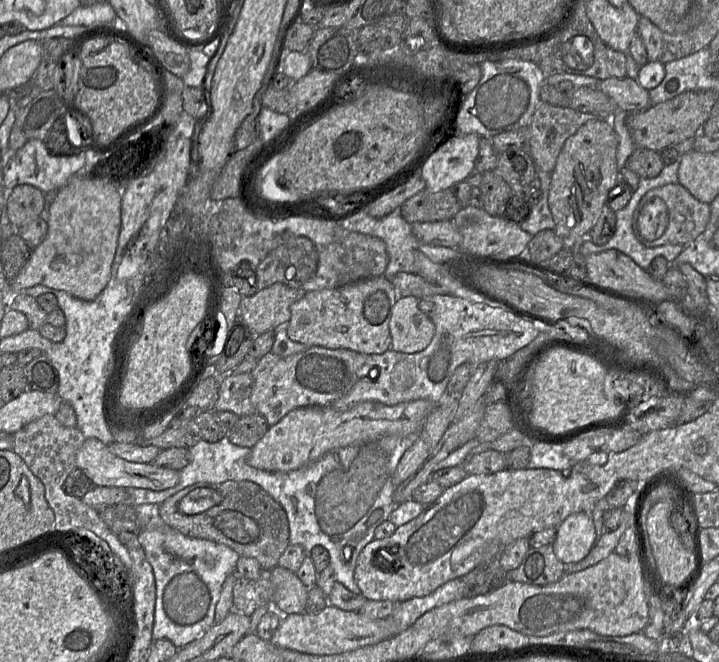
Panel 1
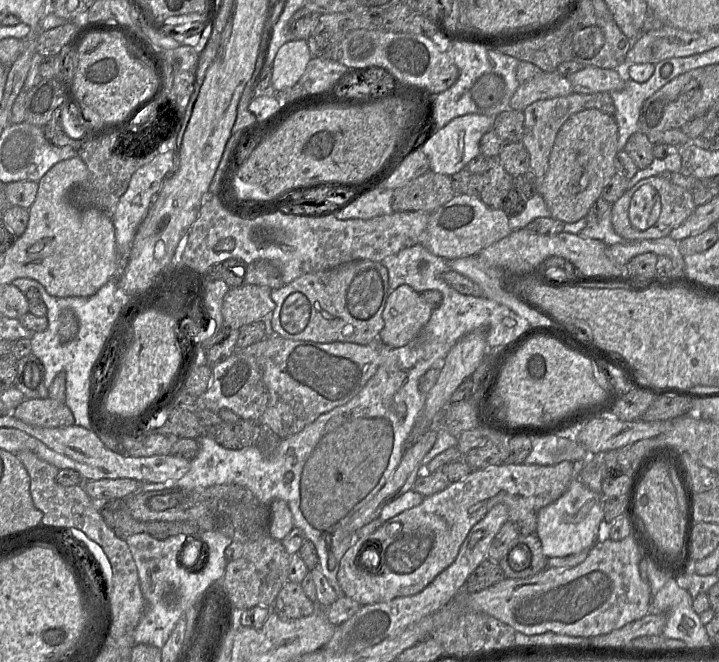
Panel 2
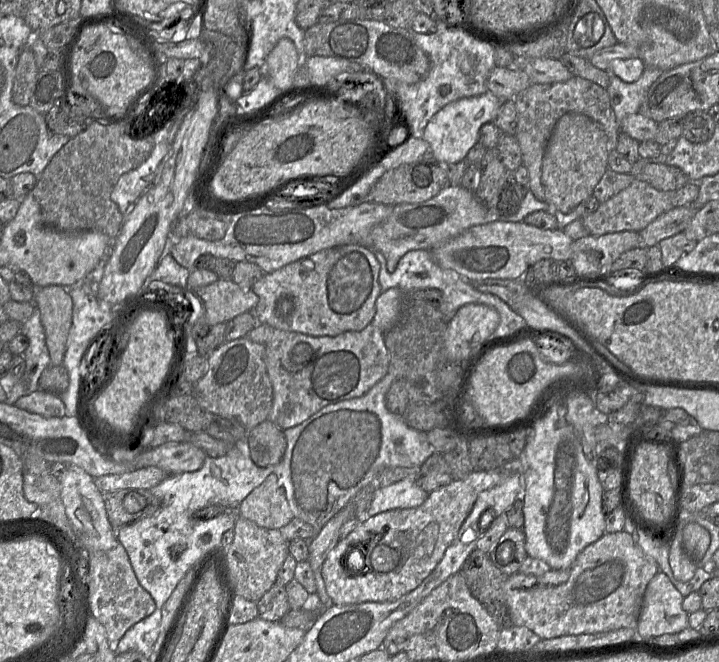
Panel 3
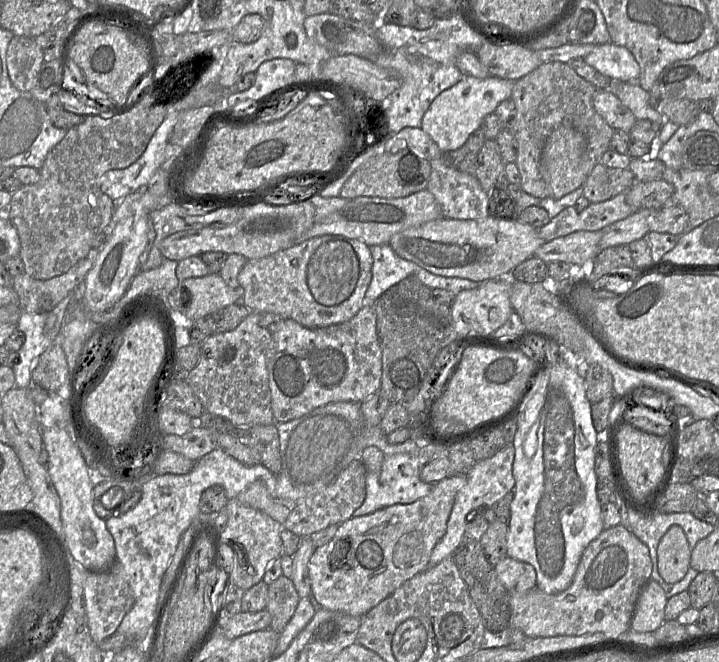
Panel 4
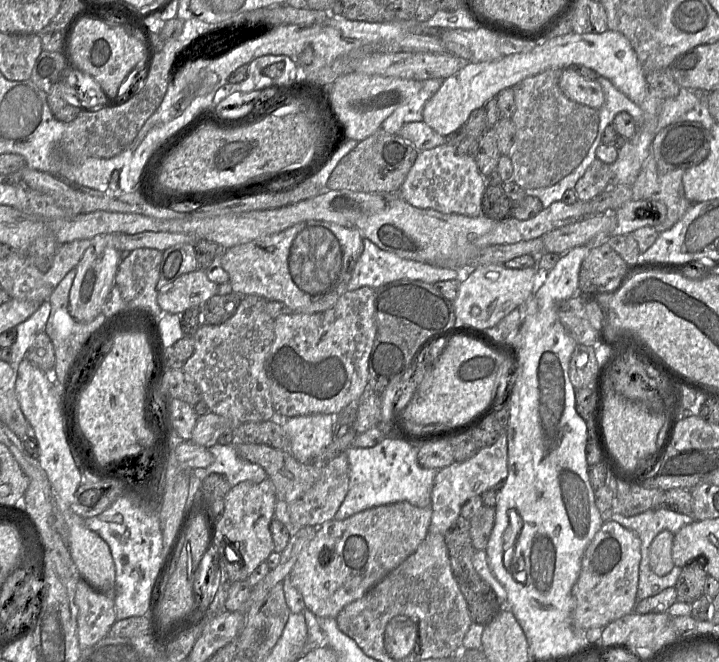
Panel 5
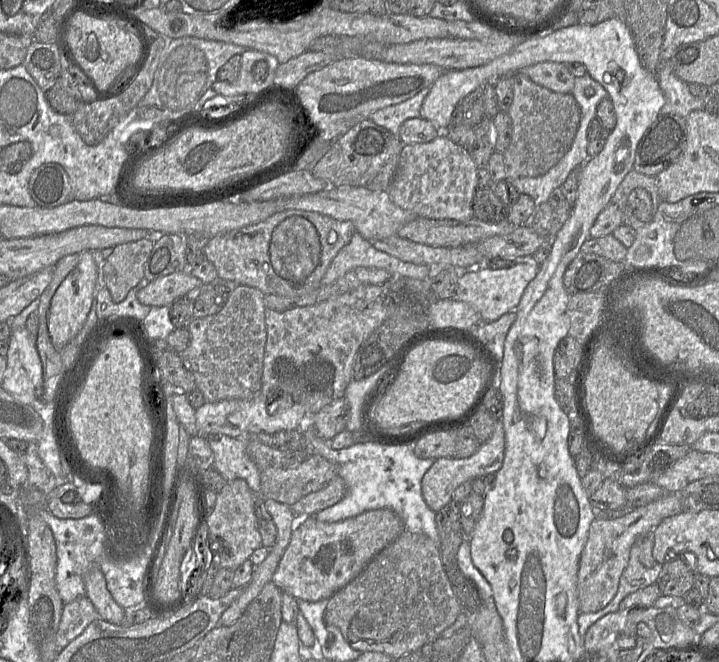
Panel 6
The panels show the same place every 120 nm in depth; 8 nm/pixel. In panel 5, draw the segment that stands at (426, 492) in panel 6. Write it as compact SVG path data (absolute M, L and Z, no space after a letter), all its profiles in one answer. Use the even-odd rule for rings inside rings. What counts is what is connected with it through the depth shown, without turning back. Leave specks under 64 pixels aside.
M503 432L497 441L482 449L464 462L453 462L451 465L438 470L431 492L431 507L433 509L429 530L445 535L461 516L464 503L474 496L494 488L505 482L508 476L508 440Z

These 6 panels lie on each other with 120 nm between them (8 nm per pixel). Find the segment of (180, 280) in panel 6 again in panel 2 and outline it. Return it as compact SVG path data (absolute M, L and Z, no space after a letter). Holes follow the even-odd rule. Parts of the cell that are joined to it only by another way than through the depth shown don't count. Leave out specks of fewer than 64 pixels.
M250 284L230 287L222 303L224 325L241 328L270 315L275 309L271 291L269 287Z

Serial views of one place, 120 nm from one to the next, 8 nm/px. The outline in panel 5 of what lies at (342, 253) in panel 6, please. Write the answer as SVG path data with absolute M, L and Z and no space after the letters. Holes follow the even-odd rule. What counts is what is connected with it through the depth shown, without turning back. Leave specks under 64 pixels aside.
M363 237L363 252L354 266L347 290L355 290L364 286L376 290L382 285L400 279L420 280L430 284L445 280L458 280L461 283L470 270L441 268L427 263L401 258L396 254L382 250L368 238Z

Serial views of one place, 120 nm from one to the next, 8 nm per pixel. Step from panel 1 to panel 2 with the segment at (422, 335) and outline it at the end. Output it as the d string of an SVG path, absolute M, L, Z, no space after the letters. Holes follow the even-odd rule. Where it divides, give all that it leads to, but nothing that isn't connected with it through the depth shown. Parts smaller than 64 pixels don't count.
M400 285L387 298L382 314L384 327L379 334L379 341L392 348L408 345L421 333L432 311L421 293L408 285Z

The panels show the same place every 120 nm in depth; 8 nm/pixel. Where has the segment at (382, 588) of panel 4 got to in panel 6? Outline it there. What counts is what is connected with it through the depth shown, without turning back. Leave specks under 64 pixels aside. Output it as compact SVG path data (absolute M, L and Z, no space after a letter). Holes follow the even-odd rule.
M391 509L366 511L335 523L305 518L296 525L272 582L297 600L316 602L329 599L356 578L369 562L405 531L401 518Z

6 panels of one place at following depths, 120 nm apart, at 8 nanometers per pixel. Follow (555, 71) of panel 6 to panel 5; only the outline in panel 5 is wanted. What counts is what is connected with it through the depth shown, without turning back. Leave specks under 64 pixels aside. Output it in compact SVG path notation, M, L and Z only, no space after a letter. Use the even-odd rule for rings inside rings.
M570 67L563 68L560 82L561 90L571 100L598 110L605 103L605 94L596 80L588 80Z

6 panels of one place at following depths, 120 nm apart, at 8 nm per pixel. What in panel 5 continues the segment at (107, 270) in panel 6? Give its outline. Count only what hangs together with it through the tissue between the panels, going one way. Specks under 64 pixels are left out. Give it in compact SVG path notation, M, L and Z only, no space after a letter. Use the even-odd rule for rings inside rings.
M138 248L123 253L115 275L115 285L125 302L130 302L142 291L148 273L161 262L162 253L154 248Z

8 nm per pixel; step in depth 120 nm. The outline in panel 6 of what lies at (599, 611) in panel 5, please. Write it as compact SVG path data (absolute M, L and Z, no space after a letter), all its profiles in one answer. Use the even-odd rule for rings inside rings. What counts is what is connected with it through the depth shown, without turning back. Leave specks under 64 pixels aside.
M667 493L647 505L632 509L620 518L595 519L590 525L579 560L577 580L579 611L594 613L605 608L617 593L620 577L628 565L631 548L637 539L651 532L665 518L681 511L682 503L678 493Z

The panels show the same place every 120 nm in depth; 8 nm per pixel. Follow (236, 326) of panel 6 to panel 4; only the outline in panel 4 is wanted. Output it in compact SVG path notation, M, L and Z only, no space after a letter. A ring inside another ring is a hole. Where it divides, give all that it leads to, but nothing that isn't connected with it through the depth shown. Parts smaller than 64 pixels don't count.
M250 312L235 329L207 337L199 344L201 355L197 366L186 378L204 411L226 418L235 427L275 423L267 368L273 338L269 330L259 325L260 317L261 314Z

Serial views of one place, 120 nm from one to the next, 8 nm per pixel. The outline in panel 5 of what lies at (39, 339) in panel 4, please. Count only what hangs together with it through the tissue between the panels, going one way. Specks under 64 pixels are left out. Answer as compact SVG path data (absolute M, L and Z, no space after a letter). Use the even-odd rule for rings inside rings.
M46 300L39 305L38 309L27 320L14 328L17 336L11 349L10 365L15 371L19 364L27 358L27 353L33 345L35 337L45 332L50 312L51 304Z

